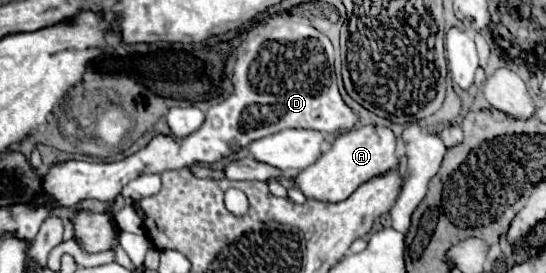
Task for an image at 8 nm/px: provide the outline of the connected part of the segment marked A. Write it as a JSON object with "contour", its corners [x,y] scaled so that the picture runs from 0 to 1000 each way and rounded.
{"contour":[[[658,462],[632,491],[621,491],[614,520],[584,571],[577,601],[537,645],[540,689],[548,689],[566,733],[592,740],[625,740],[643,703],[654,696],[676,652],[701,637],[716,615],[727,615],[731,593],[723,579],[723,491],[705,462]]]}

